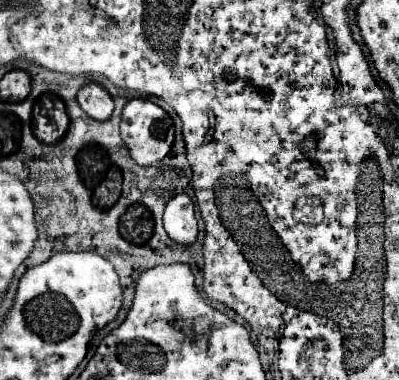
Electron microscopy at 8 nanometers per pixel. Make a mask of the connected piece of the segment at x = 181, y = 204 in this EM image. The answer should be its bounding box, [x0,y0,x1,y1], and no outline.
[163,193,198,245]

